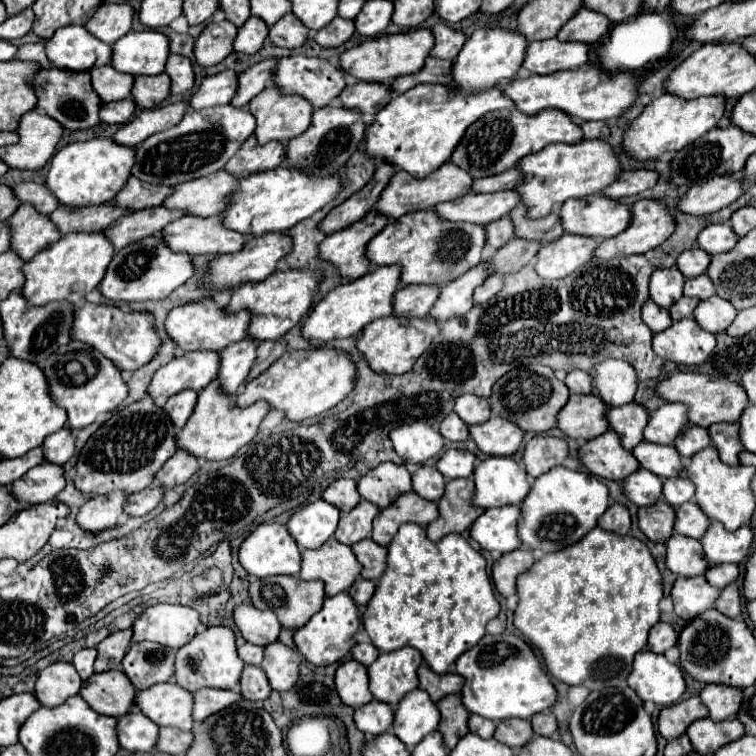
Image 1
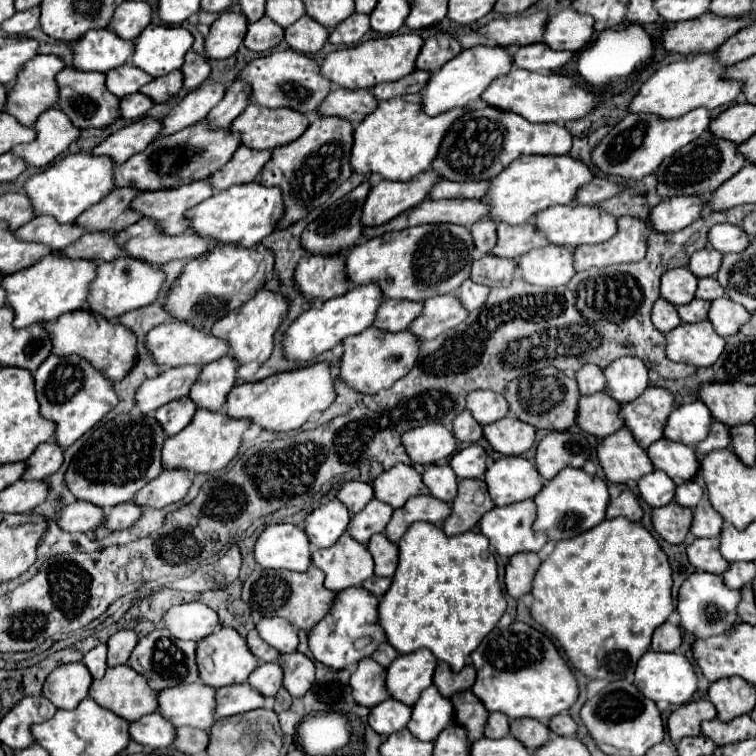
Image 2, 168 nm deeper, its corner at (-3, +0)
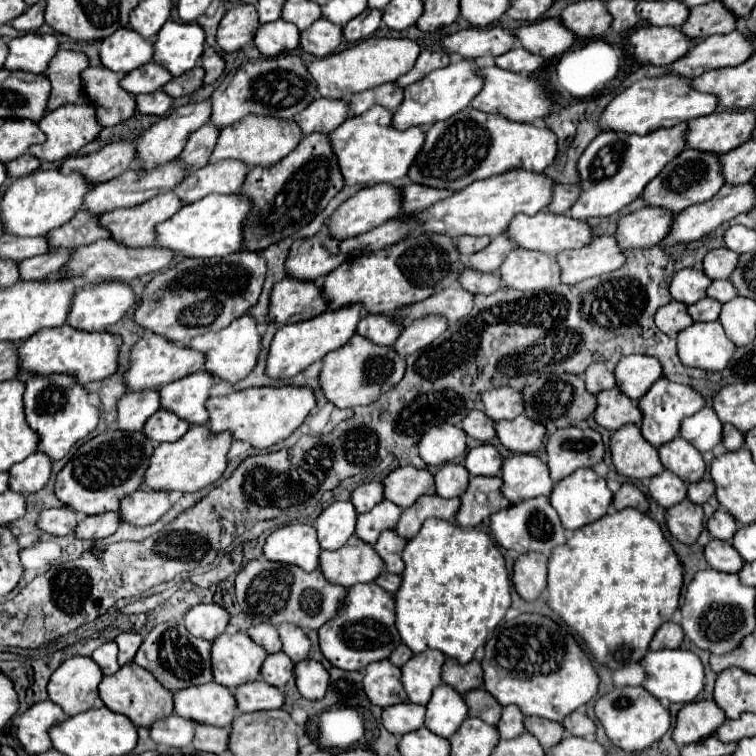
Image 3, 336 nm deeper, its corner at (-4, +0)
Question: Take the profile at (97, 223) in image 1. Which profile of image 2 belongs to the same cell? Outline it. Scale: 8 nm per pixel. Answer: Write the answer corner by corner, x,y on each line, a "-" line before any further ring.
36,217
30,223
26,223
24,227
16,229
16,237
22,241
34,241
34,243
46,243
50,245
54,251
62,251
64,247
72,245
76,239
80,239
80,235
86,229
76,225
76,223
68,223
68,225
60,225
54,217

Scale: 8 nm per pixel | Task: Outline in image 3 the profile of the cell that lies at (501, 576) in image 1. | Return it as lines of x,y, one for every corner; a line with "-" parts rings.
525,553
515,561
513,583
521,599
535,601
547,587
547,555

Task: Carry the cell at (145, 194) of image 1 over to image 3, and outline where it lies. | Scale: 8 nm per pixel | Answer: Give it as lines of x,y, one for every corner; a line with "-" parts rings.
79,211
73,215
73,219
69,223
49,231
45,237
47,237
49,245
63,247
63,249
77,249
81,245
91,245
93,241
109,237
109,231
105,231
97,223
97,219
99,217
95,217
87,211

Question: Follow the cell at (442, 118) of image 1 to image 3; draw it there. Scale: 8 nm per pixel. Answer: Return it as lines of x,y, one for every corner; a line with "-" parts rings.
375,105
373,109
369,109
369,113
349,117
329,135
333,153
337,153
341,175
345,177
345,185
369,187
377,183
395,183
397,179
403,179
407,175
409,165
413,163
421,149
421,143
425,141
425,133
419,127
397,131
391,127
391,117
391,111

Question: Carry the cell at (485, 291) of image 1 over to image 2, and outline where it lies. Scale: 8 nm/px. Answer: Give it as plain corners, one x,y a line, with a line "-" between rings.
468,279
468,281
464,281
464,285
460,285
458,299
468,311
472,311
472,309
478,309
480,305
484,305
484,301
488,299
488,293
490,293
488,287
476,285
474,281

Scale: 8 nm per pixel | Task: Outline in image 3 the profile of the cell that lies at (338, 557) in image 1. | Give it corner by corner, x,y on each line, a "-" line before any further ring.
351,537
337,551
321,551
321,571
337,585
353,587
357,583
371,583
379,577
385,563
371,545
359,537

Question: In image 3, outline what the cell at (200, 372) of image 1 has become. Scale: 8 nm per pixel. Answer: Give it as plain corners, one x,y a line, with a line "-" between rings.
145,389
141,393
127,393
117,403
117,429
141,431
145,421
159,409
159,391

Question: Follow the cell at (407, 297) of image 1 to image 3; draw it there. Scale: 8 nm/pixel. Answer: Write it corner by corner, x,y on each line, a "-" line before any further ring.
365,315
357,325
357,333
377,345
391,347
393,341
399,337
401,329
389,319
389,315

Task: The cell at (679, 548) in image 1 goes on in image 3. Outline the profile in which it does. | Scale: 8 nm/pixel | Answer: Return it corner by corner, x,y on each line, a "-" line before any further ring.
713,539
705,547
705,559
713,569
725,571
725,573
739,573
745,563
741,561
741,555
737,553
737,549
733,549
731,543
719,541
719,539

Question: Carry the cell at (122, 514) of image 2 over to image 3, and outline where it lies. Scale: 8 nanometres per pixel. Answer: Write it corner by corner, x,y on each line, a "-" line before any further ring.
103,513
97,517
81,517
75,529
77,539
103,539
115,533
121,517
117,513

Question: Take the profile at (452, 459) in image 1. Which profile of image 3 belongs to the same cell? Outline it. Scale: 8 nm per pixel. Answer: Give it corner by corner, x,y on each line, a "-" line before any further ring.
485,443
485,445
473,447
467,453
463,465
469,469
471,475
499,475
503,457
491,443

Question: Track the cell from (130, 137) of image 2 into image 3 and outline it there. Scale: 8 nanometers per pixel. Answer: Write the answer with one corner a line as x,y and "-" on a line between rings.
119,141
119,143
109,143
101,151
91,155
67,157
61,163
59,171
61,173
79,171
79,175
93,187
119,177
125,169
131,167
133,161
135,161
135,143

